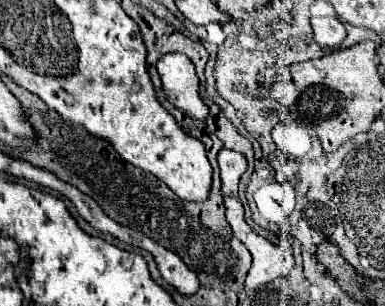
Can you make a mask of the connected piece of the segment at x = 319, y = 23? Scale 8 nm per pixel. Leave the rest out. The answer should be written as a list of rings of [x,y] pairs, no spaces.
[[[313,16],[311,18],[311,26],[313,26],[313,38],[315,38],[315,42],[319,46],[335,48],[347,36],[345,26],[337,18],[319,18],[319,16]]]

